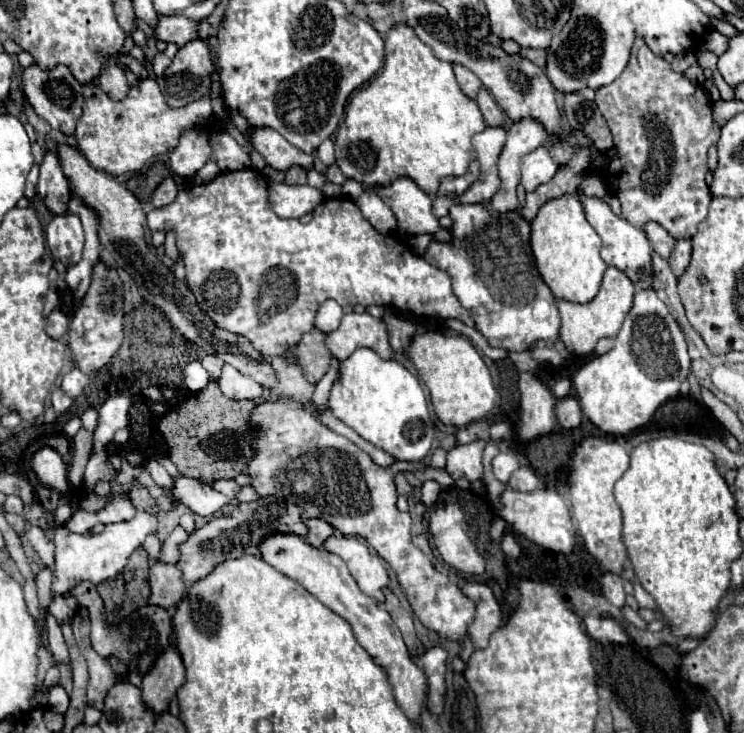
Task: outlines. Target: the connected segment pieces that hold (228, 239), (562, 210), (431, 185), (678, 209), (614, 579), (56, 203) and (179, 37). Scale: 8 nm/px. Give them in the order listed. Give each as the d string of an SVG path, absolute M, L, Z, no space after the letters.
M241 169L241 171L227 171L227 173L219 173L211 183L207 185L199 185L199 187L189 187L187 191L181 191L177 195L177 199L167 205L167 207L161 207L161 209L153 209L149 215L149 227L151 231L161 231L161 229L171 229L175 231L177 235L177 247L183 255L183 261L185 261L185 269L187 269L187 285L189 289L195 293L197 297L197 303L201 307L203 313L207 313L219 327L225 327L233 333L241 333L245 335L253 347L265 357L265 359L273 359L277 355L283 355L285 349L289 347L295 347L299 343L299 339L309 333L311 329L315 329L315 313L317 309L323 305L323 301L329 299L335 299L337 303L341 303L341 307L345 305L357 305L361 303L363 307L369 307L369 305L393 305L397 309L403 309L403 311L411 311L415 315L427 315L427 317L441 317L441 319L459 319L467 325L475 325L473 323L473 317L471 313L459 303L459 299L455 297L453 289L451 289L451 279L445 271L429 265L423 257L417 257L409 251L409 247L397 239L397 237L387 237L387 235L381 235L379 231L375 231L371 227L371 223L361 215L359 207L351 201L351 199L345 199L345 197L335 197L335 199L325 199L315 211L313 211L313 219L311 223L301 223L299 219L281 219L273 213L273 209L269 207L269 193L267 193L267 179L255 171L255 169Z
M577 195L551 199L539 209L537 217L531 221L531 249L537 261L537 269L553 291L555 299L589 303L597 295L607 265L599 257L601 237L589 225Z
M399 23L387 31L383 71L377 73L367 87L357 89L349 101L345 121L335 135L335 157L349 179L387 185L397 177L411 177L419 189L435 197L441 177L463 175L469 169L469 163L477 157L471 137L485 127L477 101L459 89L451 63L435 57L431 47L425 45L409 25Z
M637 37L631 49L631 59L627 69L615 79L611 85L605 85L603 89L597 89L595 103L599 111L603 113L611 135L613 135L613 147L607 151L599 151L591 137L587 137L581 131L571 131L569 135L549 135L547 139L547 151L551 153L553 161L563 167L567 161L583 147L591 149L591 161L603 153L609 161L605 179L609 181L613 193L621 201L621 217L633 223L635 227L643 227L649 221L659 223L671 237L675 239L691 239L695 235L697 225L707 217L707 207L711 201L709 187L705 183L707 173L707 151L709 147L717 145L721 127L713 121L711 115L711 99L703 91L701 85L691 83L683 73L675 73L671 65L655 55L647 43Z
M603 573L601 577L601 591L603 597L615 605L615 607L625 607L625 591L623 591L623 579L613 573Z
M45 151L43 163L41 163L41 173L39 173L39 183L37 183L37 195L41 201L51 209L53 213L61 215L67 211L67 203L71 199L71 189L69 181L61 169L57 151Z
M163 15L159 17L159 25L155 27L155 37L167 43L177 43L183 47L187 41L193 41L199 31L199 23L191 21L183 15Z

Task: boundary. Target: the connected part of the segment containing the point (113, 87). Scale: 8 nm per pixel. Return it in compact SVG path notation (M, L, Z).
M107 65L103 69L103 73L99 75L99 87L115 101L121 101L123 97L127 97L127 89L129 83L125 79L125 73L119 65Z

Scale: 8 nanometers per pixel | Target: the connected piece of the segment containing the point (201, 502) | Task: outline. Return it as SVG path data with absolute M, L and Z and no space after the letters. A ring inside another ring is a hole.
M183 473L173 477L171 493L173 493L175 501L187 505L197 515L211 515L231 501L223 493L215 491L209 483L203 483L201 479L187 477Z

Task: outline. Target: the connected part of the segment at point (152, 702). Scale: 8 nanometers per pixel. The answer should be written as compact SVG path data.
M171 645L157 659L155 667L143 677L141 685L143 703L147 705L147 709L155 713L155 717L159 717L159 713L169 709L169 701L175 697L183 681L185 681L185 667L175 645Z

